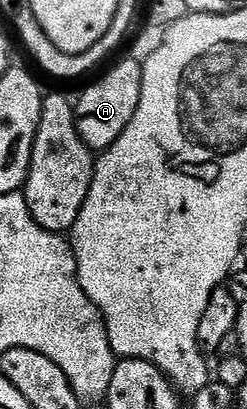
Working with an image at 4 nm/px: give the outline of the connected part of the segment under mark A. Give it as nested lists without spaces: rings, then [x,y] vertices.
[[[122,61],[114,65],[102,78],[98,85],[90,85],[76,101],[76,116],[80,139],[91,151],[105,151],[120,139],[120,135],[128,127],[132,115],[136,115],[136,107],[140,103],[142,90],[142,65],[134,61]]]

